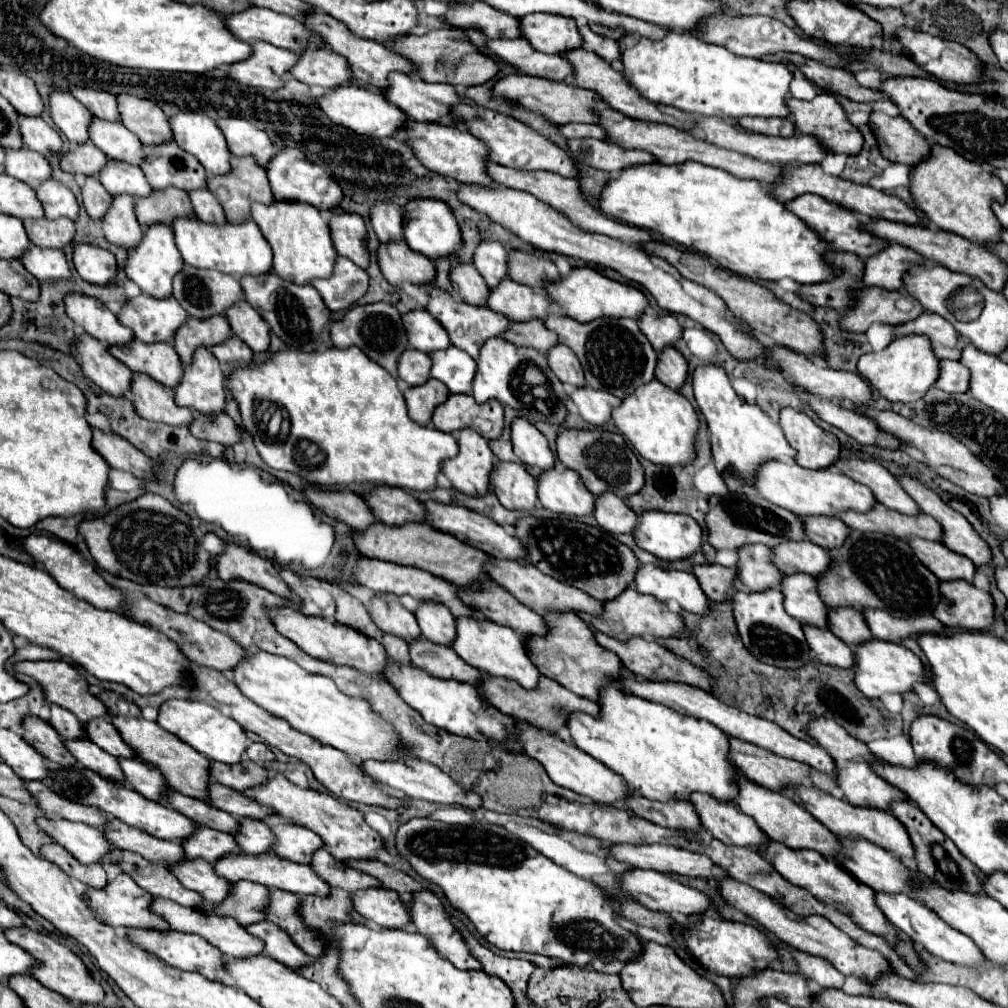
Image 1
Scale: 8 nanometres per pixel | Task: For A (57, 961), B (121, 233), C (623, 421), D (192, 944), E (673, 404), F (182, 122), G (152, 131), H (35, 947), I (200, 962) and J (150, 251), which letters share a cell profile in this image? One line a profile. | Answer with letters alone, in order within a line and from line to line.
A H
B
C E
D I
F
G
J

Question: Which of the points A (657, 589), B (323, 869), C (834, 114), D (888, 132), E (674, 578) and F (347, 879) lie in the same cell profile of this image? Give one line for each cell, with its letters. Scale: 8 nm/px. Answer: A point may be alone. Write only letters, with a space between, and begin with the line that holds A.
A E
B F
C
D

